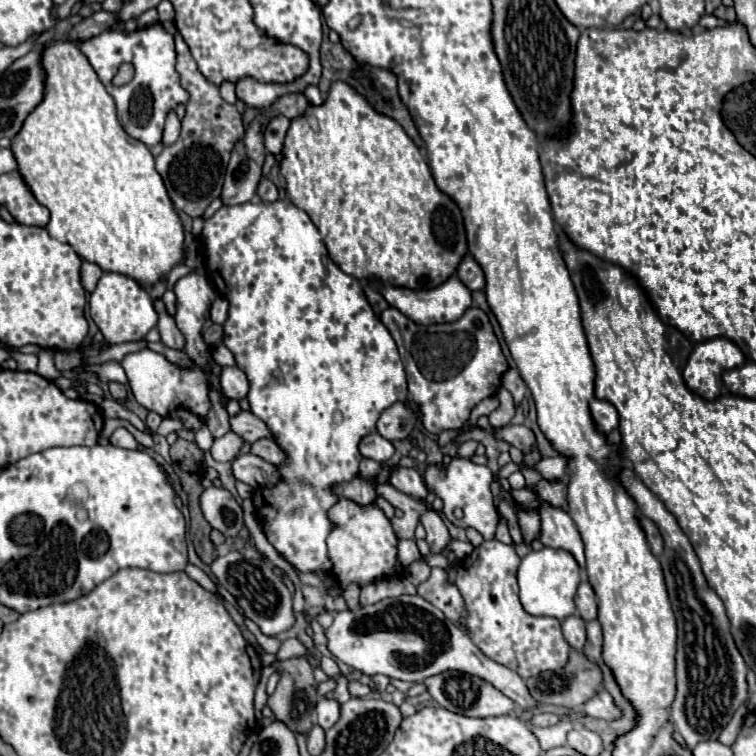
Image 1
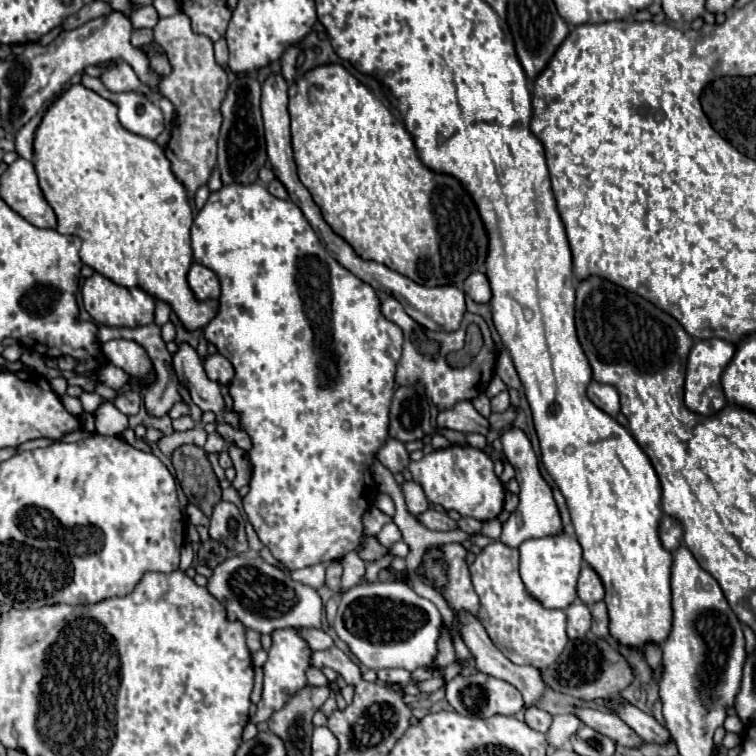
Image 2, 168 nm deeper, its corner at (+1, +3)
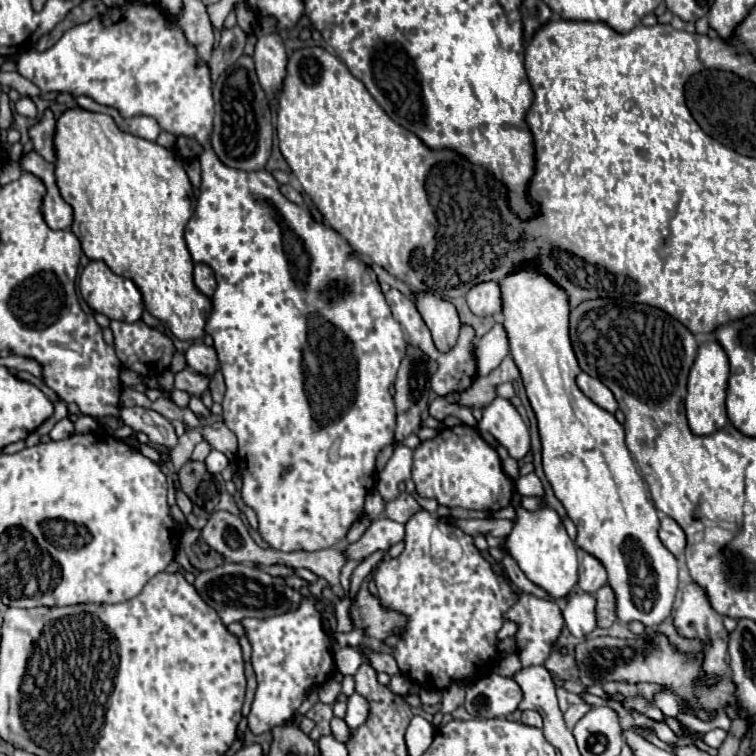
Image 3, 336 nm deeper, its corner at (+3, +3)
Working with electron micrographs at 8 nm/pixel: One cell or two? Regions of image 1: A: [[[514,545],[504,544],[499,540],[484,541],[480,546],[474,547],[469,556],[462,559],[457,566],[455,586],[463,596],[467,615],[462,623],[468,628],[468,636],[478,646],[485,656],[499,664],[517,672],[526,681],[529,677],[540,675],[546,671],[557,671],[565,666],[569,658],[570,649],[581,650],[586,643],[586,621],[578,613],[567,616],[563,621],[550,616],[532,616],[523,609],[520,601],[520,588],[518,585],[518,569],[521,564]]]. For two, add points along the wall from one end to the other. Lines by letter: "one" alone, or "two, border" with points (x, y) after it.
A: two, border (561, 621), (561, 632), (570, 648)

